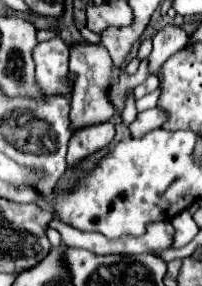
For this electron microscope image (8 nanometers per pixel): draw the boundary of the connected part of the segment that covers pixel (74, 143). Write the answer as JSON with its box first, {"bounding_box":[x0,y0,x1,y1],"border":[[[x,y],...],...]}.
{"bounding_box":[67,120,115,168],"border":[[[109,120],[107,124],[97,124],[95,128],[85,128],[81,132],[75,132],[69,140],[69,152],[67,152],[69,168],[75,168],[81,160],[111,144],[113,136],[115,136],[115,120]]]}

